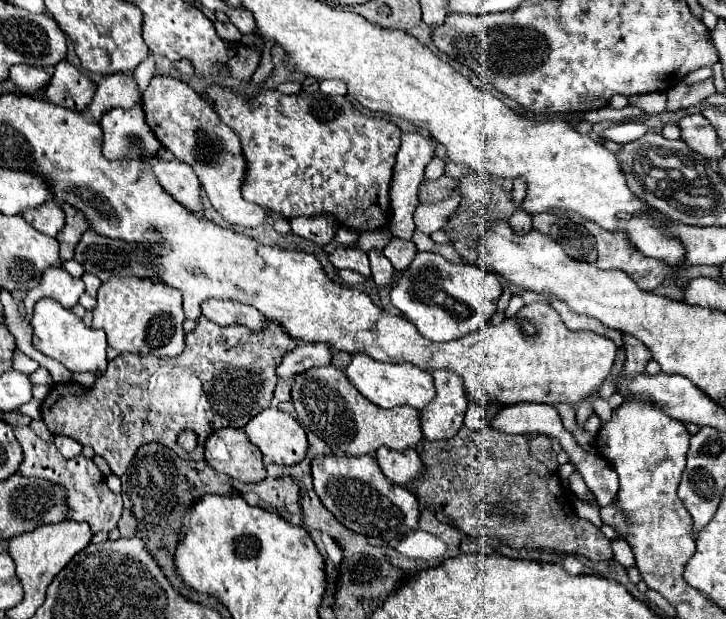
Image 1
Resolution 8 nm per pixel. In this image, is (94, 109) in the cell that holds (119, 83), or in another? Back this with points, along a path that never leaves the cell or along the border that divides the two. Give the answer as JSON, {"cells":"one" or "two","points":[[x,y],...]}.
{"cells":"one","points":[[102,93]]}

